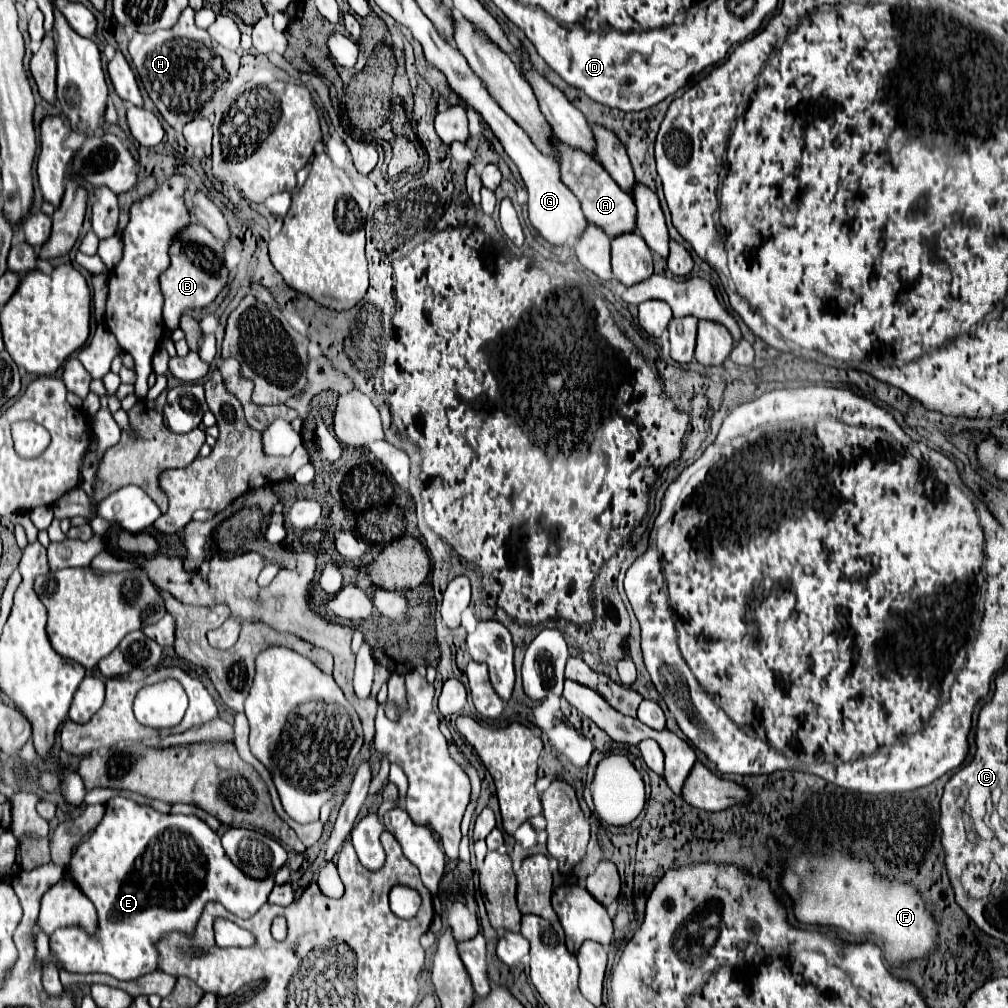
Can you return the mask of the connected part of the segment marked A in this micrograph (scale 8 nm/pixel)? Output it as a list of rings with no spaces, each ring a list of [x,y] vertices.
[[[566,148],[566,164],[560,164],[562,182],[570,186],[570,190],[582,202],[582,212],[590,220],[590,224],[602,228],[610,238],[616,238],[626,232],[634,232],[636,228],[636,204],[632,196],[626,196],[622,188],[612,180],[612,176],[596,164],[584,152],[574,152],[574,148]]]

